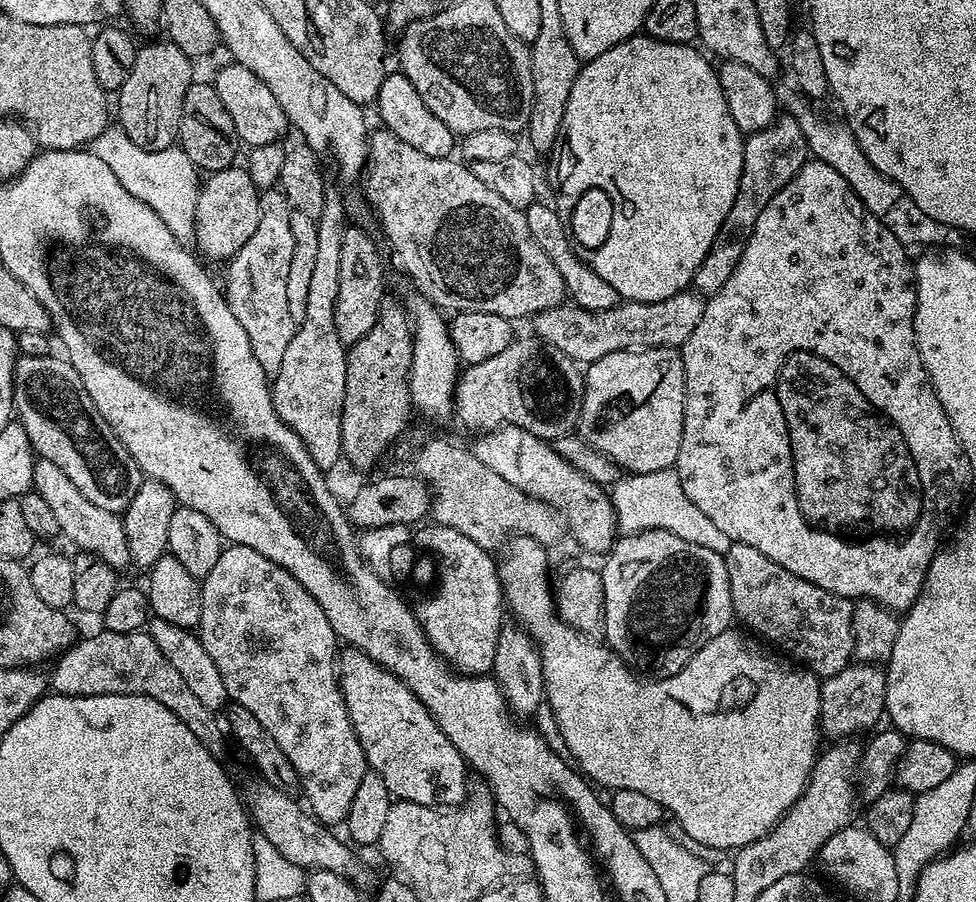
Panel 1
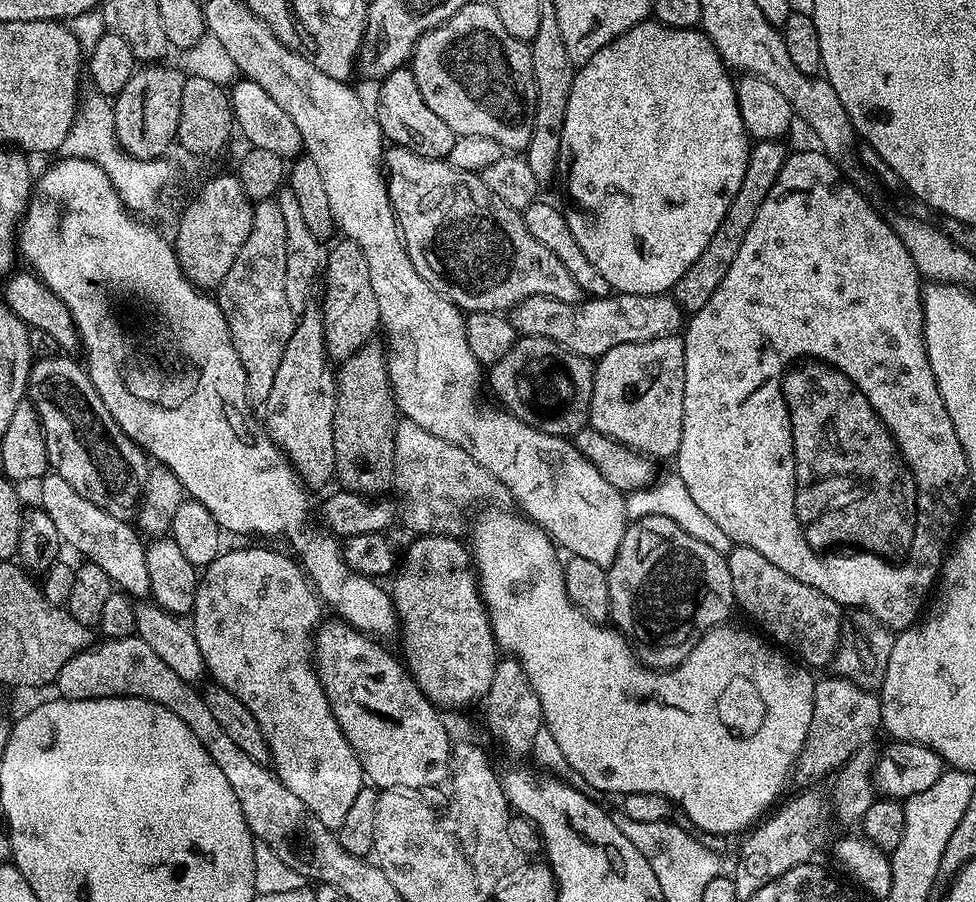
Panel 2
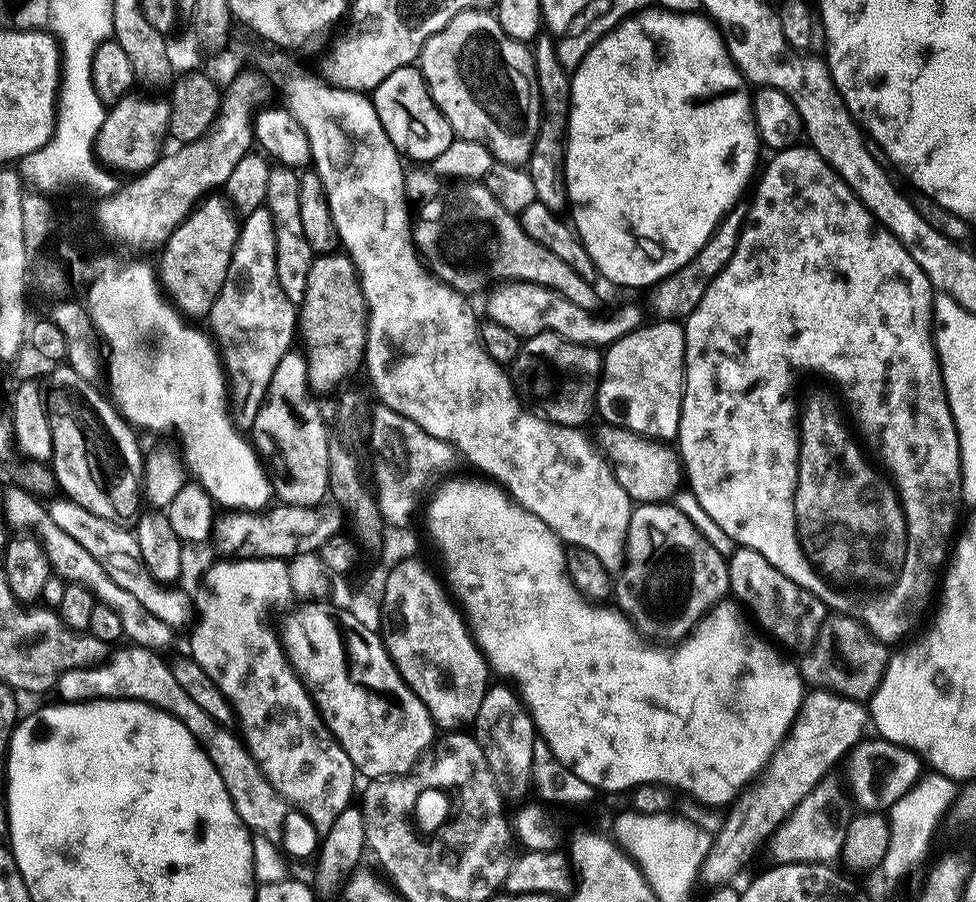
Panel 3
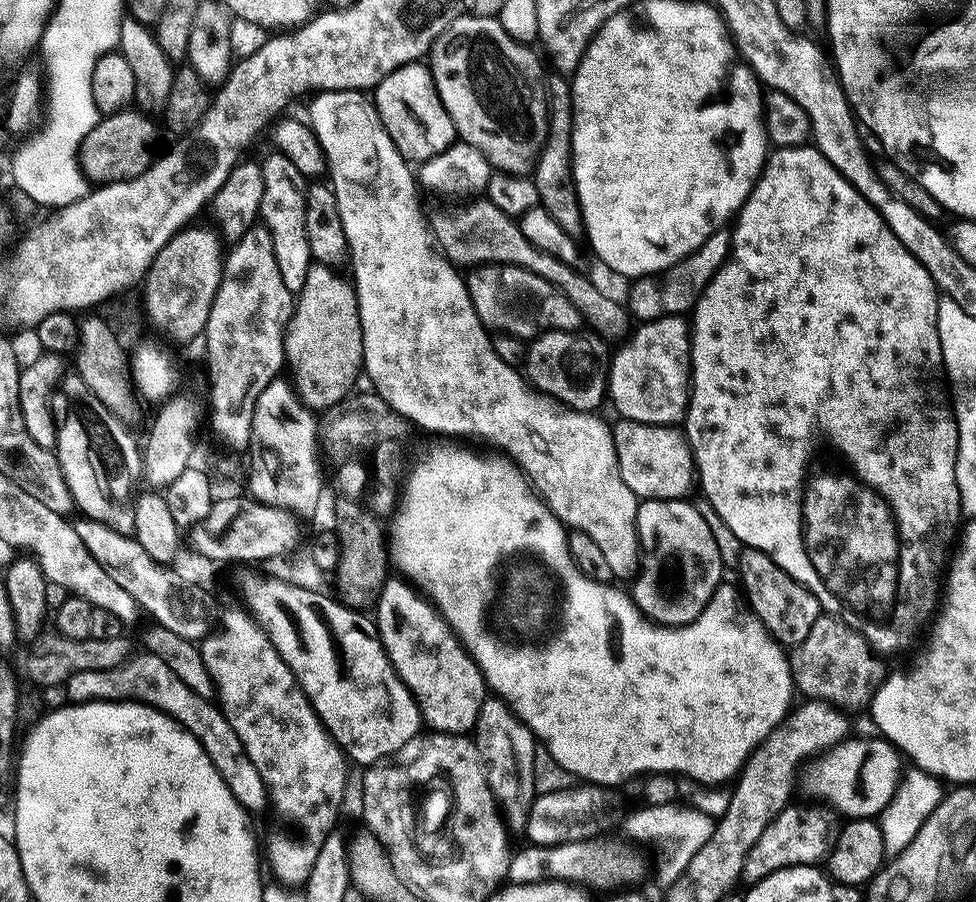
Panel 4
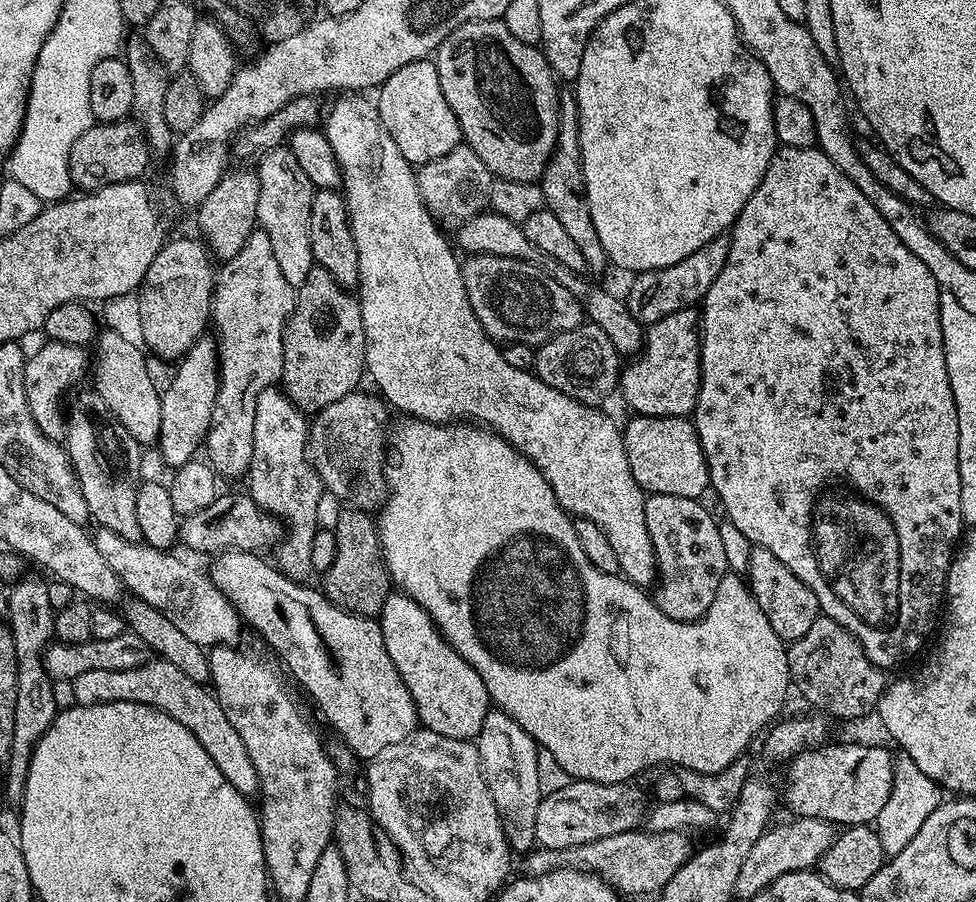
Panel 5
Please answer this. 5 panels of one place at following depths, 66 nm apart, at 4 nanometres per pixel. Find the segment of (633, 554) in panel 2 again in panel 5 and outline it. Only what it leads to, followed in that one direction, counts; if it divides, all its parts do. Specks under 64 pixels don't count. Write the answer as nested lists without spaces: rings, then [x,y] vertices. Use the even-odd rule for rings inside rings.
[[[662,493],[649,495],[644,501],[646,530],[656,555],[658,573],[654,600],[669,620],[699,620],[704,615],[705,605],[675,604],[676,596],[711,598],[718,590],[720,579],[729,571],[726,550],[720,537],[720,524],[700,504],[699,499]]]

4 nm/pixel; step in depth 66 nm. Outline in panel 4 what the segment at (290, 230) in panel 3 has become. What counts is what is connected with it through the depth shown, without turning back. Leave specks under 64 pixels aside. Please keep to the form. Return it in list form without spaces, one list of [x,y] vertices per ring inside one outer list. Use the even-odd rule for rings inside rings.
[[[271,154],[262,160],[264,189],[260,203],[259,219],[267,228],[274,242],[274,258],[278,262],[278,270],[282,273],[282,282],[286,282],[286,290],[298,294],[302,286],[306,286],[306,274],[314,261],[310,254],[310,242],[306,238],[306,178],[290,162],[290,158],[279,154]]]

